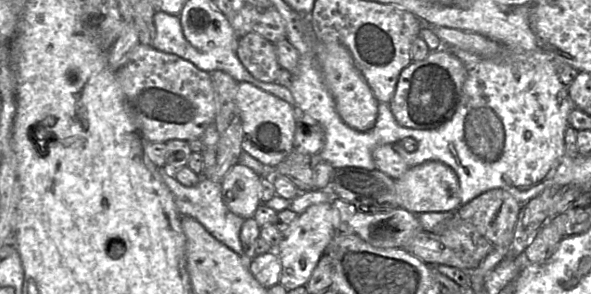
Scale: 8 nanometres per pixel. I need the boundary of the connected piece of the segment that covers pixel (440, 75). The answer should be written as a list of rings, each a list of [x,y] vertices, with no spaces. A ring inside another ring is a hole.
[[[447,47],[431,51],[421,61],[412,61],[398,78],[389,105],[396,121],[408,128],[435,129],[449,121],[459,104],[467,70],[462,61]]]

